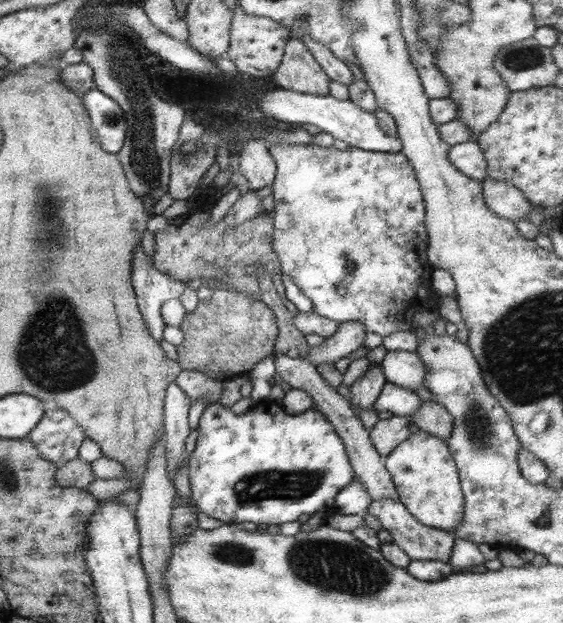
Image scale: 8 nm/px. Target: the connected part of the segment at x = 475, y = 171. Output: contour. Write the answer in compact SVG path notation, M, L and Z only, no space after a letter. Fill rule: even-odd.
M466 140L450 146L448 158L458 170L473 178L477 183L482 183L486 179L487 165L475 141Z

